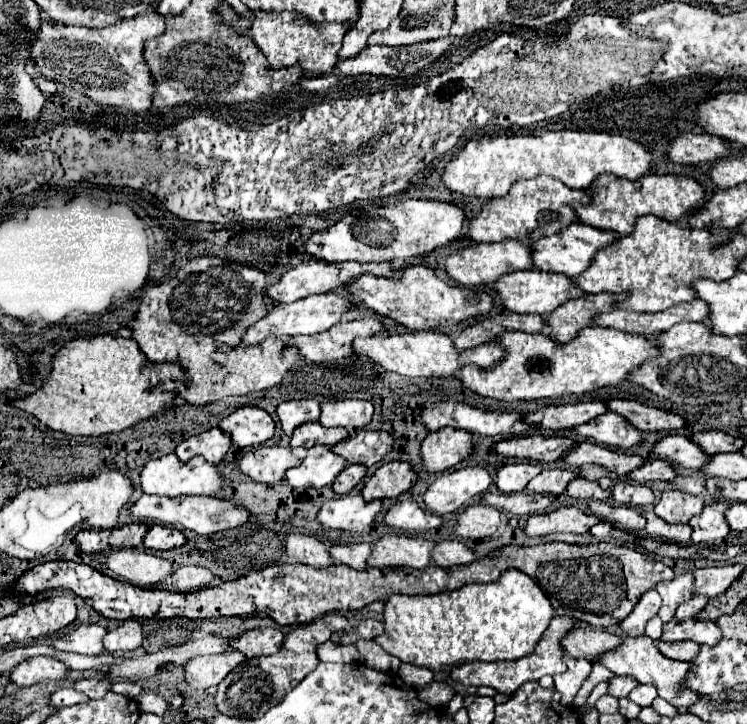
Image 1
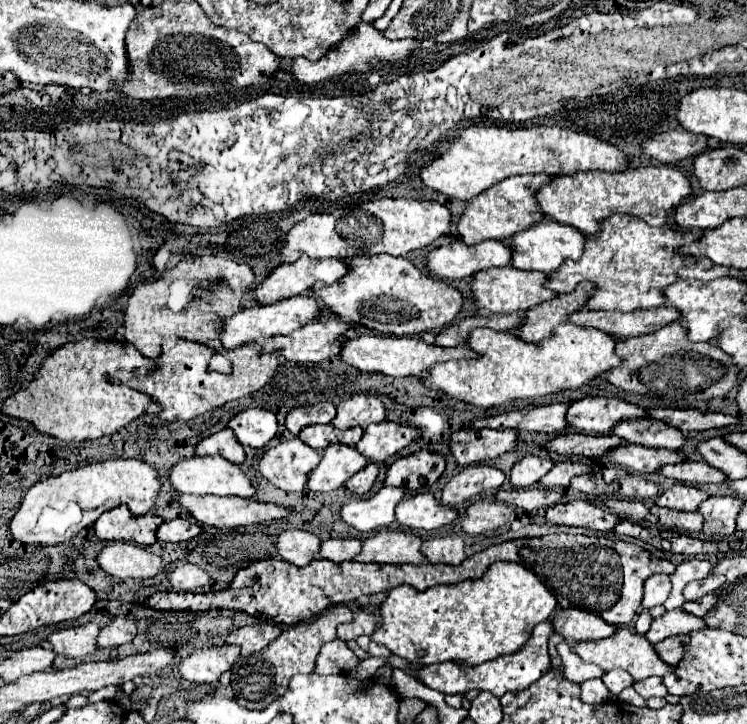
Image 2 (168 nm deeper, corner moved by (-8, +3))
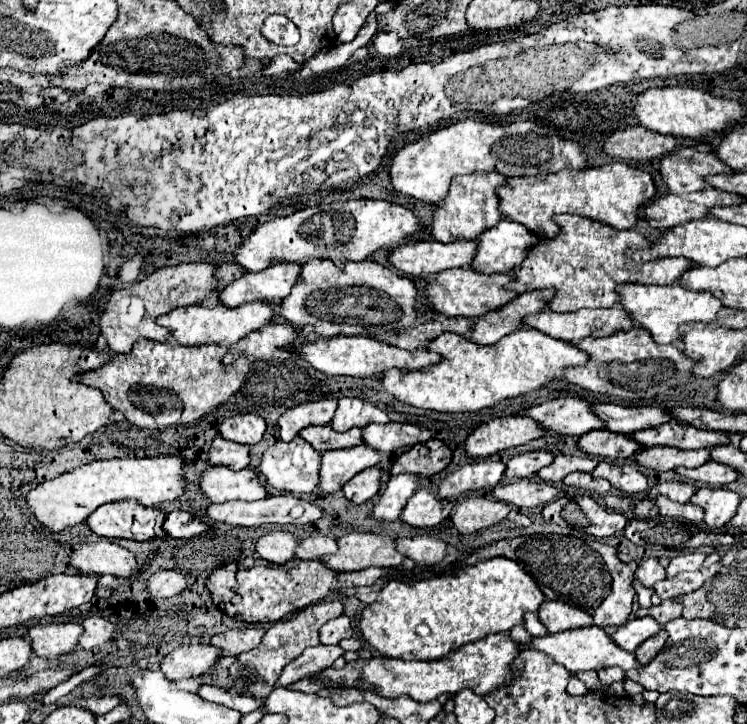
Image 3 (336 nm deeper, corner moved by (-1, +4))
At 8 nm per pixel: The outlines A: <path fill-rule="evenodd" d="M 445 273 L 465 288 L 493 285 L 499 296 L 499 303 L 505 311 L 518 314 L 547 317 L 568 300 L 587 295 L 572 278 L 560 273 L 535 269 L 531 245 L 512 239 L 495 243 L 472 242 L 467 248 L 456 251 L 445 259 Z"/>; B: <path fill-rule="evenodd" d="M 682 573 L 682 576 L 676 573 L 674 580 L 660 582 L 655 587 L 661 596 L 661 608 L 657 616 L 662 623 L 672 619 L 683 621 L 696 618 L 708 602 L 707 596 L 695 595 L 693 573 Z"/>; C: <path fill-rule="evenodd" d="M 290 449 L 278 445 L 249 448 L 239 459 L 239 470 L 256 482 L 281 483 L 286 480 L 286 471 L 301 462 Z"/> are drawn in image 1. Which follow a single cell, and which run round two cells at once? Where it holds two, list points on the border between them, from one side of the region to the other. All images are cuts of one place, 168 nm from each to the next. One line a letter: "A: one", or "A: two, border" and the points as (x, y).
A: two, border (534, 269), (510, 271), (503, 274), (494, 285)
B: two, border (694, 595), (685, 600), (675, 610), (675, 618)
C: one

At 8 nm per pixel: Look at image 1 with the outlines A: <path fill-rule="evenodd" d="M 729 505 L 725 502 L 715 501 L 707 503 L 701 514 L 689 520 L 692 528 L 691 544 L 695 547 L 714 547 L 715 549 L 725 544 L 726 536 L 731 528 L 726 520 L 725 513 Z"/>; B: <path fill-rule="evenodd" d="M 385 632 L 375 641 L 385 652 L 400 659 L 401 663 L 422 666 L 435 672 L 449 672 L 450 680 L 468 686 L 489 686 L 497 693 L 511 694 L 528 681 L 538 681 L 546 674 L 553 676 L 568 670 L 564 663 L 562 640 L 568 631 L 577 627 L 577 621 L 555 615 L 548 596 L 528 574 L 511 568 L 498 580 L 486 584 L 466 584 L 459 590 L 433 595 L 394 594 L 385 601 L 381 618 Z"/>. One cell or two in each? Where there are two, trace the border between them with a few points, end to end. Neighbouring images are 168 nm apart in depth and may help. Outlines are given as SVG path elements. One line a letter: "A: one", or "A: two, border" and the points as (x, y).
A: one
B: two, border (554, 614), (529, 655), (510, 660), (469, 661), (458, 664), (450, 673)

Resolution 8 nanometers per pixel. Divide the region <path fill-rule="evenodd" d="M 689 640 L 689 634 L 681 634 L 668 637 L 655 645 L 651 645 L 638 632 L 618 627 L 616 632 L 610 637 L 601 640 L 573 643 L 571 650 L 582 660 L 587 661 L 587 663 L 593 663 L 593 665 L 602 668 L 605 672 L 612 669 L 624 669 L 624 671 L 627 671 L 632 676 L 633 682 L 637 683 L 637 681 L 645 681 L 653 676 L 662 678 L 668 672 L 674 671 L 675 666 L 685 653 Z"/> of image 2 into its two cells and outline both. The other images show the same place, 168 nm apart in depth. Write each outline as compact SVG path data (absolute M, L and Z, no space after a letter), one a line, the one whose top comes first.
M618 627L612 636L605 639L573 643L571 650L582 660L587 661L587 663L593 663L593 665L602 668L605 672L612 669L624 669L624 671L627 671L632 676L634 683L645 681L653 676L662 678L668 672L672 672L675 669L675 667L666 665L660 659L653 645L643 635L639 635L638 632L629 631L628 628L621 629Z
M681 634L659 641L653 647L666 665L675 667L680 659L682 659L689 640L689 634Z

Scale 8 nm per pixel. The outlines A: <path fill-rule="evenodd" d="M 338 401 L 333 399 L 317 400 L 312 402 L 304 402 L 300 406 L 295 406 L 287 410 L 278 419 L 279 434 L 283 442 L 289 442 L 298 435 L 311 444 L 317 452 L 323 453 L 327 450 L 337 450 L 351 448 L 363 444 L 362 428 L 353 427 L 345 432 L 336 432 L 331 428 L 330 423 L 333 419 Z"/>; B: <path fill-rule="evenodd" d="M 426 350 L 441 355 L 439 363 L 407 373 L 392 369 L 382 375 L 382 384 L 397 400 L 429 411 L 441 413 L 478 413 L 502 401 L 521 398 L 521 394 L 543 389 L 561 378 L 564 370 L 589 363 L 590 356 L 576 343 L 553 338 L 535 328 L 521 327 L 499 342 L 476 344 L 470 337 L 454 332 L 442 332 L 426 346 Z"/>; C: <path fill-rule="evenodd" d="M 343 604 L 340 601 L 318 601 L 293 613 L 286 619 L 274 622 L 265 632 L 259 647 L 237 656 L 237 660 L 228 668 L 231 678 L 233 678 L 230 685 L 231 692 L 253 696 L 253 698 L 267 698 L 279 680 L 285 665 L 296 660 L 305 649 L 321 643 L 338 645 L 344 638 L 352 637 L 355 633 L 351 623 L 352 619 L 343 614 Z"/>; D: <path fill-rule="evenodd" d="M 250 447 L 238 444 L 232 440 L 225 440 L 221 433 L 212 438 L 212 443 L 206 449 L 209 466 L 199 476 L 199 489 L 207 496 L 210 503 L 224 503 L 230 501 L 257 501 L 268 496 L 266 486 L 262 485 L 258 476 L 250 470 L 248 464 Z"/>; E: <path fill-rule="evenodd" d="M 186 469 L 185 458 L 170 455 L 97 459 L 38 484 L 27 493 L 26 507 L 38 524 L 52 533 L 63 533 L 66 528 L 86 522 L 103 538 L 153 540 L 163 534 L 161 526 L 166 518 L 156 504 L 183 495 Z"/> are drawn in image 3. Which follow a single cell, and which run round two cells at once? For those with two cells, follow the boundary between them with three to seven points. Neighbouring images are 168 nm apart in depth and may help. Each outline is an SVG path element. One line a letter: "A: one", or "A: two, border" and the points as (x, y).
A: two, border (329, 424), (308, 425), (297, 434)
B: one
C: two, border (342, 615), (327, 621), (319, 629), (319, 639), (322, 642)
D: two, border (209, 465), (226, 465), (236, 470), (248, 467)
E: two, border (155, 507), (145, 506), (133, 499), (109, 501), (100, 505), (86, 521)

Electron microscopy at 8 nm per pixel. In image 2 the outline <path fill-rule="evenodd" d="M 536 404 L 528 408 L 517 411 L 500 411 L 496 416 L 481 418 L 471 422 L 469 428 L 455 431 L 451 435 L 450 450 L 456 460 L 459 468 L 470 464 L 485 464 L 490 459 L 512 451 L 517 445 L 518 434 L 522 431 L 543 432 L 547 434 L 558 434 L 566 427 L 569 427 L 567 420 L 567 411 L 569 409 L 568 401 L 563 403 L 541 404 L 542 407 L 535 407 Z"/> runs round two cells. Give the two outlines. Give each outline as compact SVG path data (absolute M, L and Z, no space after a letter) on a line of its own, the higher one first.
M568 401L563 403L541 404L542 407L535 407L536 404L528 408L517 411L500 411L496 416L481 418L471 422L471 428L476 429L516 429L518 432L543 432L547 434L558 434L566 427L569 427L567 411Z
M464 428L451 435L450 450L459 468L470 464L485 464L490 459L512 451L517 445L516 429Z

